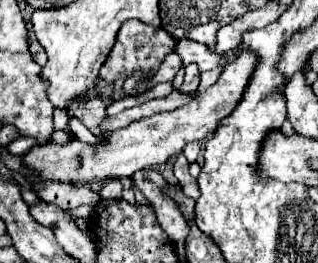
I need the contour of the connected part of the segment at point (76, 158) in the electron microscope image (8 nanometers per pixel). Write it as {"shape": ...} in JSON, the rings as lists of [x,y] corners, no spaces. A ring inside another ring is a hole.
{"shape":[[[243,50],[235,62],[225,66],[219,80],[211,88],[195,96],[189,104],[179,106],[171,112],[161,112],[149,118],[141,118],[131,126],[113,132],[107,138],[107,142],[99,142],[97,150],[79,140],[71,140],[61,146],[53,142],[45,146],[43,144],[33,146],[23,156],[23,164],[35,170],[41,178],[51,178],[61,182],[105,182],[109,178],[129,178],[137,170],[163,164],[171,156],[179,154],[185,148],[185,144],[195,140],[201,142],[203,138],[211,136],[217,130],[219,122],[227,118],[235,110],[237,102],[243,98],[243,92],[251,80],[255,66],[257,66],[257,56],[251,50]]]}

